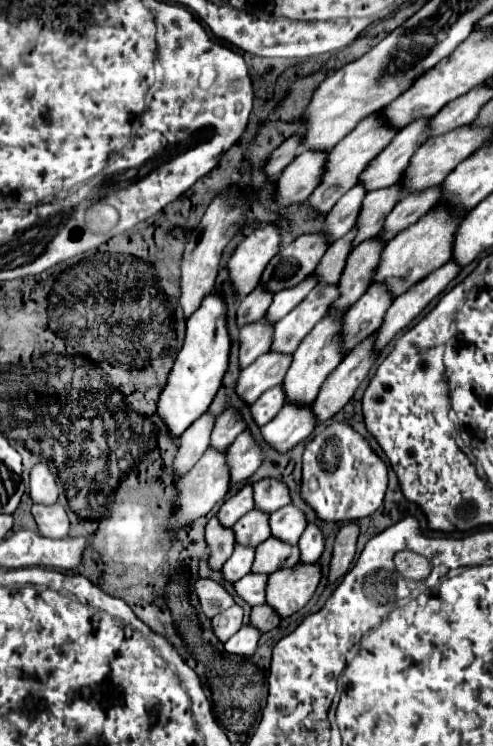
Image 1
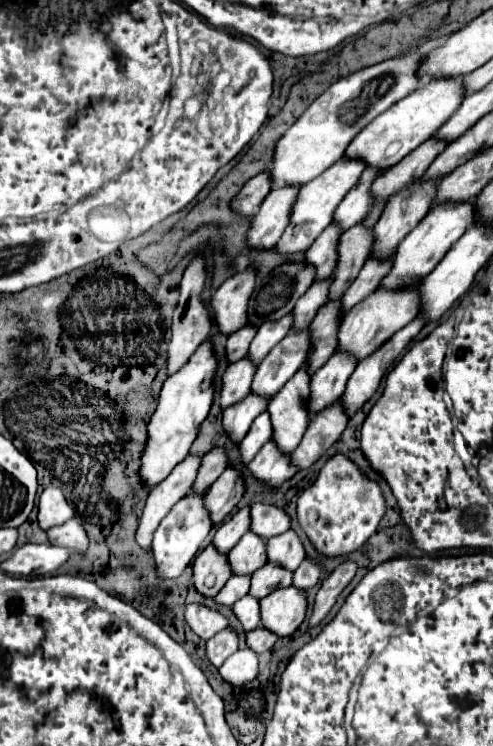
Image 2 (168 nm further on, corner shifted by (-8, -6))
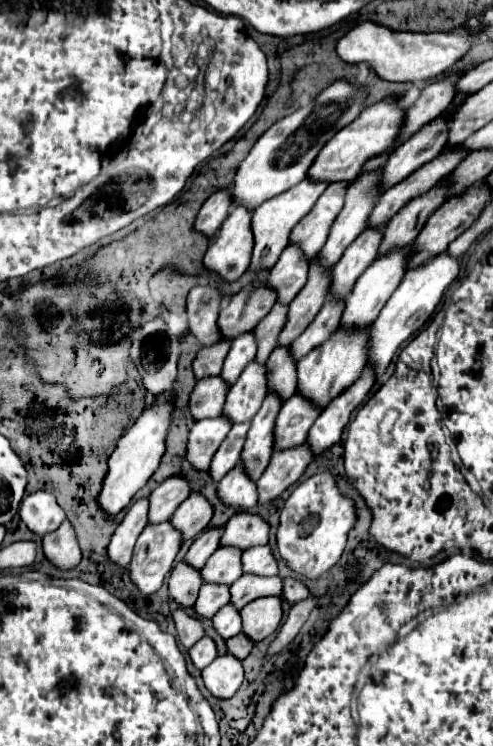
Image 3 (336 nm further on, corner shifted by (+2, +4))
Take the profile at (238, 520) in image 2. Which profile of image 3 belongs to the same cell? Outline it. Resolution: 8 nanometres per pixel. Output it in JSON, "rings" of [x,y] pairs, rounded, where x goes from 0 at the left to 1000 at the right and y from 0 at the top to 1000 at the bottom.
{"rings":[[[428,706],[420,709],[408,720],[400,720],[400,725],[387,731],[387,736],[375,744],[375,752],[400,763],[408,763],[416,757],[416,752],[436,741],[436,736],[444,733],[448,725],[448,714],[452,706]]]}

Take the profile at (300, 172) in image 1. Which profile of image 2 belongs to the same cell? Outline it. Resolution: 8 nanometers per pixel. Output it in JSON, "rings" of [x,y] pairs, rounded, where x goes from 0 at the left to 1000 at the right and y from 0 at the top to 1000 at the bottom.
{"rings":[[[554,251],[525,277],[521,288],[509,294],[509,307],[501,310],[501,328],[521,336],[542,336],[558,331],[566,315],[586,299],[590,275],[602,264],[602,251]]]}

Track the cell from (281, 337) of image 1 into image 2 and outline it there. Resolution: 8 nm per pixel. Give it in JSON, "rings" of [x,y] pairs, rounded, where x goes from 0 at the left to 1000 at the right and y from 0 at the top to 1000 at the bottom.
{"rings":[[[627,441],[586,446],[521,492],[509,527],[538,535],[558,532],[562,524],[590,508],[590,503],[598,503],[598,497],[606,497],[606,492],[619,487],[627,462]]]}

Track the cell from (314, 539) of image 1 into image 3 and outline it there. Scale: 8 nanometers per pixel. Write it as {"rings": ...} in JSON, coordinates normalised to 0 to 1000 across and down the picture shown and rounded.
{"rings":[[[578,773],[574,779],[574,800],[586,806],[586,808],[602,808],[611,803],[619,803],[627,798],[627,790],[615,779],[606,776],[594,776],[594,773]]]}

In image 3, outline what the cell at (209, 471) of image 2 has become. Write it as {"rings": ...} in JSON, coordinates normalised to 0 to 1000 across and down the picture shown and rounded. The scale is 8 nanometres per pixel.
{"rings":[[[371,637],[339,639],[302,664],[302,701],[327,701],[347,696],[355,682],[383,666],[383,642]]]}

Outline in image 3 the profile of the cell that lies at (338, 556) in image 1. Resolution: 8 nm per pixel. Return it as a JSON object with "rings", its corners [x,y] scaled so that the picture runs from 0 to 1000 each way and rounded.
{"rings":[[[627,798],[623,803],[615,803],[615,806],[606,806],[606,808],[598,808],[598,811],[590,814],[578,838],[566,843],[558,859],[550,862],[550,867],[546,867],[546,873],[542,873],[542,881],[566,875],[570,870],[578,870],[578,867],[586,865],[586,859],[594,859],[594,854],[606,849],[606,843],[611,843],[615,835],[623,832],[627,822],[635,819],[639,808],[643,808],[643,800],[639,800],[639,798]]]}

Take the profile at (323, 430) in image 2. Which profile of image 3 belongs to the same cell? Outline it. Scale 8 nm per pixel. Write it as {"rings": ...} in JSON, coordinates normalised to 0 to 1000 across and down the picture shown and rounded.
{"rings":[[[627,591],[586,599],[586,602],[562,602],[521,645],[525,653],[525,674],[554,672],[566,666],[582,653],[590,653],[619,631],[619,626],[635,618],[635,605],[627,599]]]}

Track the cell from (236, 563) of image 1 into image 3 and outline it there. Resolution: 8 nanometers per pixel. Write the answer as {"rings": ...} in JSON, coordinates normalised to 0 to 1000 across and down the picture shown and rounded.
{"rings":[[[416,782],[396,806],[396,819],[408,830],[428,830],[448,811],[465,808],[465,784],[424,784]]]}

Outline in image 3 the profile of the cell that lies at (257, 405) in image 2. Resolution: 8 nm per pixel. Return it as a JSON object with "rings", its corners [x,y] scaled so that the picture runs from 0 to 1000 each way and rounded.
{"rings":[[[456,556],[400,564],[383,578],[379,597],[379,615],[387,618],[387,623],[396,623],[400,629],[424,629],[436,605],[456,591],[469,572],[473,567]]]}

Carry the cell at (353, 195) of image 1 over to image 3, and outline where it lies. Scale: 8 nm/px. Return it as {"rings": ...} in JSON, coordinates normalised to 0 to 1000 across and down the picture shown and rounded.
{"rings":[[[586,328],[570,339],[558,358],[550,361],[542,382],[550,382],[562,390],[566,406],[586,406],[615,387],[623,366],[627,366],[627,347],[619,345],[606,328]]]}

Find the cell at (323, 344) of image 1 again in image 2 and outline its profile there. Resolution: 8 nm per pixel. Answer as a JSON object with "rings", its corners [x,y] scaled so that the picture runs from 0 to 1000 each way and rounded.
{"rings":[[[611,492],[546,538],[542,551],[554,567],[550,588],[566,605],[590,607],[627,570],[627,554],[619,548],[627,535],[627,511],[631,505],[619,500],[619,492]]]}

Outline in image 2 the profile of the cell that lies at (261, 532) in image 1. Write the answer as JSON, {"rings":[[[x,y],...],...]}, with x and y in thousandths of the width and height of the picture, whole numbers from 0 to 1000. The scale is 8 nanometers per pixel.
{"rings":[[[501,712],[489,725],[460,744],[473,771],[513,771],[525,760],[542,755],[538,725],[517,714]]]}

